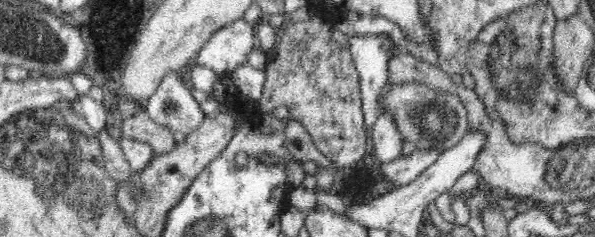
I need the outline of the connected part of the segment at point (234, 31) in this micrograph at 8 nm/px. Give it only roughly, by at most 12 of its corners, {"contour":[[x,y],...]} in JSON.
{"contour":[[243,19],[212,33],[195,60],[216,73],[247,63],[256,23]]}

